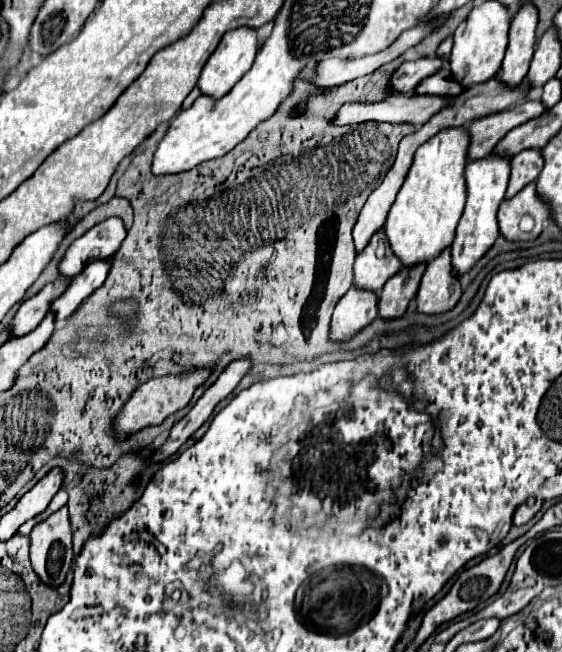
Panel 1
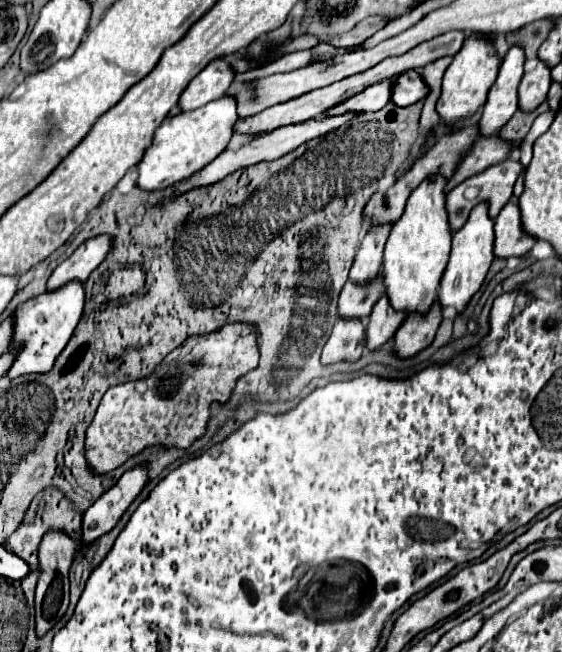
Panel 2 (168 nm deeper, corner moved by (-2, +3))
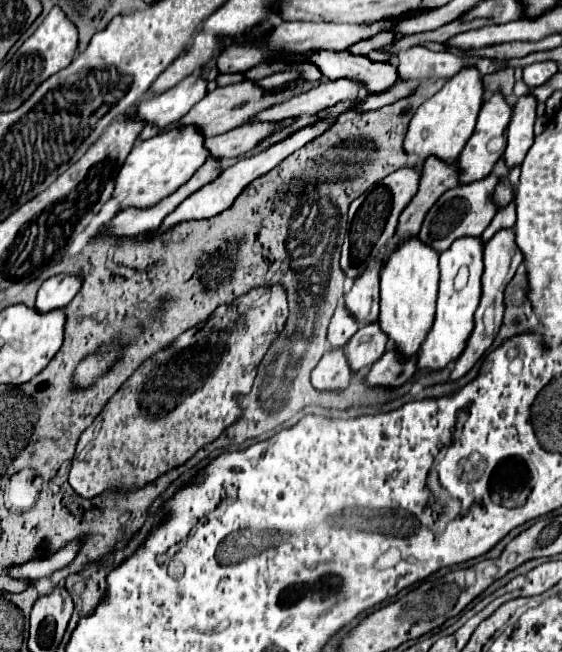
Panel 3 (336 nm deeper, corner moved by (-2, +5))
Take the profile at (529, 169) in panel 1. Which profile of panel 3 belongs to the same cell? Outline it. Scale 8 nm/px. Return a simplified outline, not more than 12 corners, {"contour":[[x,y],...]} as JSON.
{"contour":[[497,174],[433,204],[421,240],[439,252],[479,236],[497,212]]}

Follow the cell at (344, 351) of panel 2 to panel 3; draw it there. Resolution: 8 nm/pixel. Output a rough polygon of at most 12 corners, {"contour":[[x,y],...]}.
{"contour":[[343,348],[327,350],[311,384],[321,390],[345,388],[351,368]]}

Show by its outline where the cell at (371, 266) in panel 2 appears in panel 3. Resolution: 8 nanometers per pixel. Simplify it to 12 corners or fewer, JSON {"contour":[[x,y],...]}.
{"contour":[[375,260],[355,278],[345,306],[359,324],[379,316],[379,272]]}

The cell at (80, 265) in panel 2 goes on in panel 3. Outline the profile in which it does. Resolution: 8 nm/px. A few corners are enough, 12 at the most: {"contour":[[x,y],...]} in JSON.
{"contour":[[57,274],[43,282],[37,310],[65,308],[81,290],[79,274]]}

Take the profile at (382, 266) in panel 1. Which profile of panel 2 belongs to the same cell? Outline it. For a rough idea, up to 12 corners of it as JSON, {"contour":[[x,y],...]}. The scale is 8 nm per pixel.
{"contour":[[383,276],[365,286],[349,280],[337,316],[365,320],[383,292]]}

